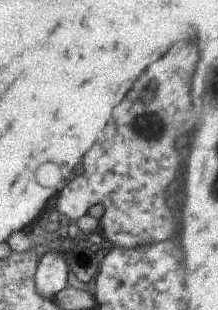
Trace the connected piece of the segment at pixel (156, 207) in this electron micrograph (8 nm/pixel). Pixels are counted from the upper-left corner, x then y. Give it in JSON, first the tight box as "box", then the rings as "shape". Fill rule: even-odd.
{"box":[56,42,198,249],"shape":[[[176,42],[166,56],[150,64],[134,82],[124,100],[114,108],[94,146],[86,152],[86,158],[82,158],[84,172],[60,190],[56,210],[64,221],[76,221],[90,206],[100,204],[104,208],[99,222],[102,232],[116,249],[148,246],[170,240],[176,234],[178,218],[166,206],[164,192],[180,168],[174,142],[190,130],[189,92],[198,60],[198,46]]]}

